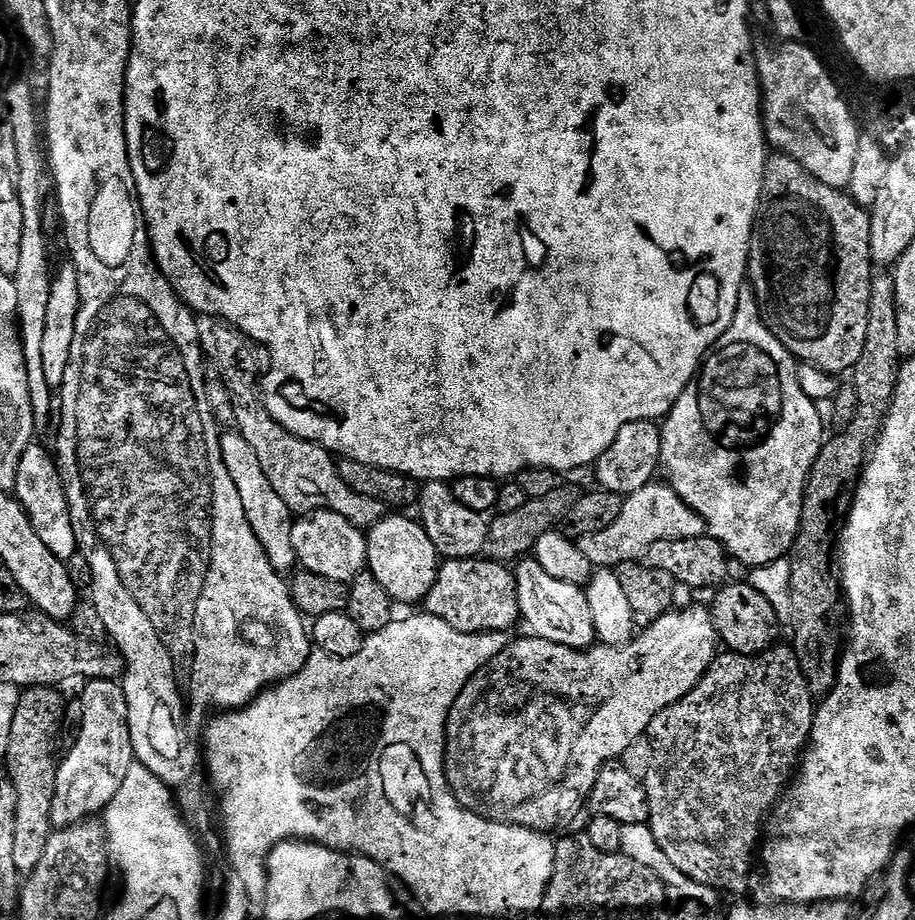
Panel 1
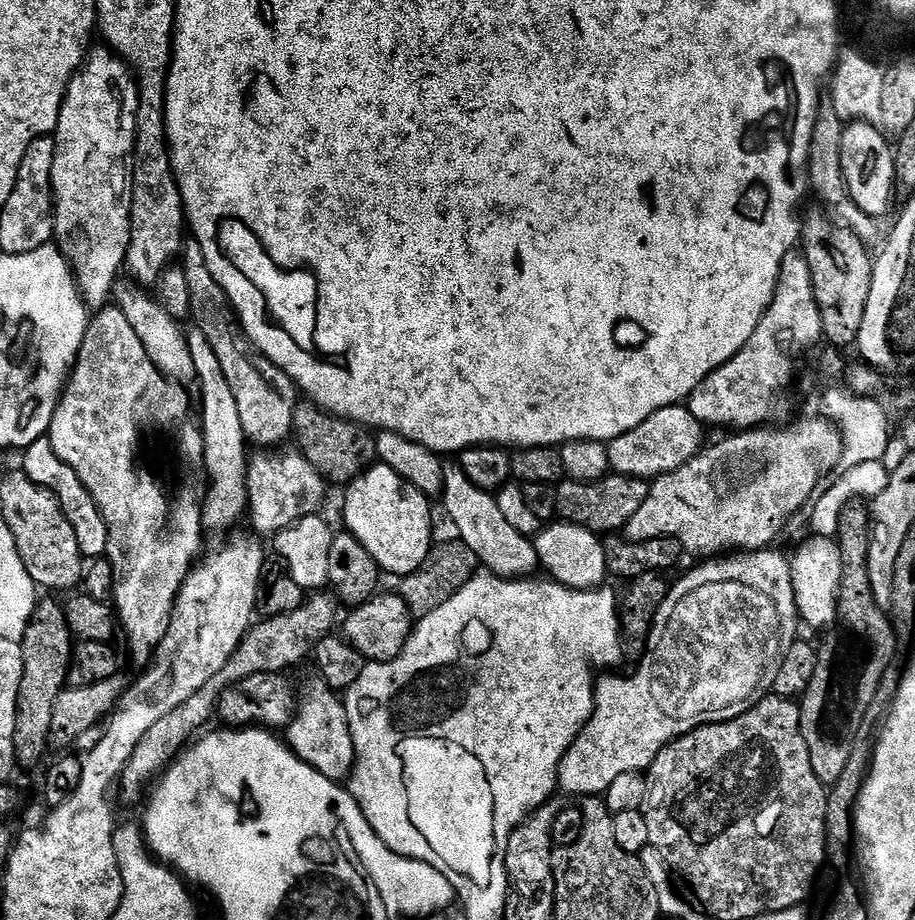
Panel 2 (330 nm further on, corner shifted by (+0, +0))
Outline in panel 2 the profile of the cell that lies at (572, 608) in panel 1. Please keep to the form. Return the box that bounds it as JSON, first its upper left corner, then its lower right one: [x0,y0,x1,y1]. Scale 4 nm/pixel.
[443,466,540,578]

